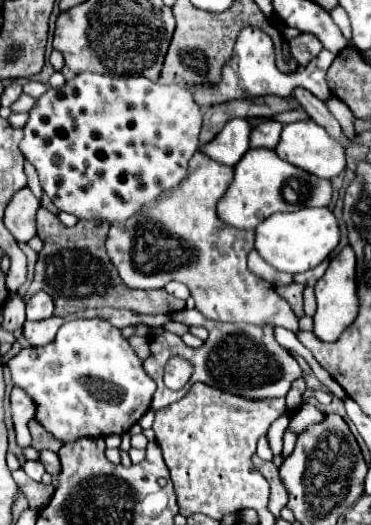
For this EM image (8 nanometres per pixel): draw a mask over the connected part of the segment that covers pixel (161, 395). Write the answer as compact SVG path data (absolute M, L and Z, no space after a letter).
M181 310L177 314L173 314L173 318L185 322L185 324L197 324L197 326L205 326L209 330L209 338L201 348L189 348L185 346L185 342L179 336L155 336L151 340L151 356L143 362L145 370L149 372L149 376L157 382L157 392L153 396L151 408L153 410L161 410L177 400L181 400L189 386L185 386L179 392L169 390L163 384L163 368L169 360L169 356L179 354L185 356L193 362L195 372L191 376L191 384L195 382L203 382L209 386L215 386L219 390L231 392L231 394L241 394L245 398L277 398L277 396L285 396L291 388L291 382L297 380L301 376L301 368L297 364L297 360L289 354L289 350L285 350L273 334L273 326L251 326L251 324L227 324L227 322L211 322L209 318L203 318L199 314L199 310Z

